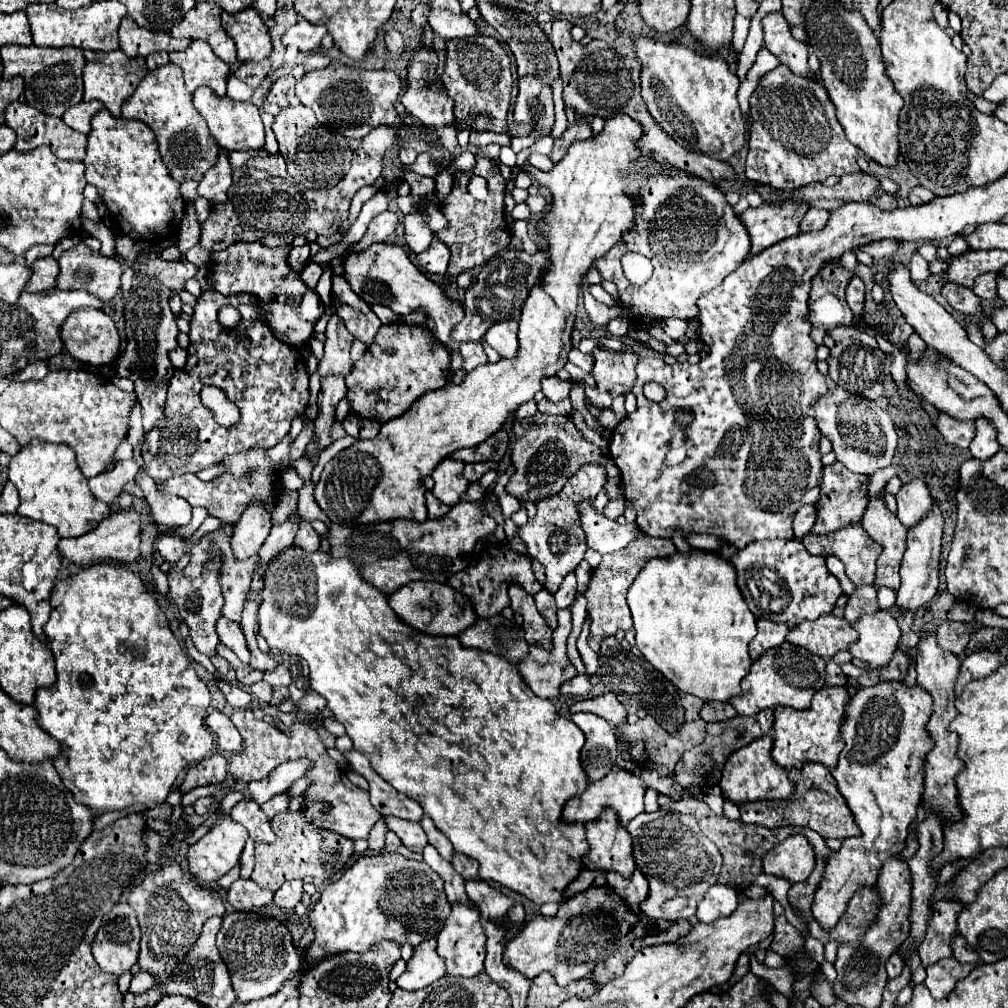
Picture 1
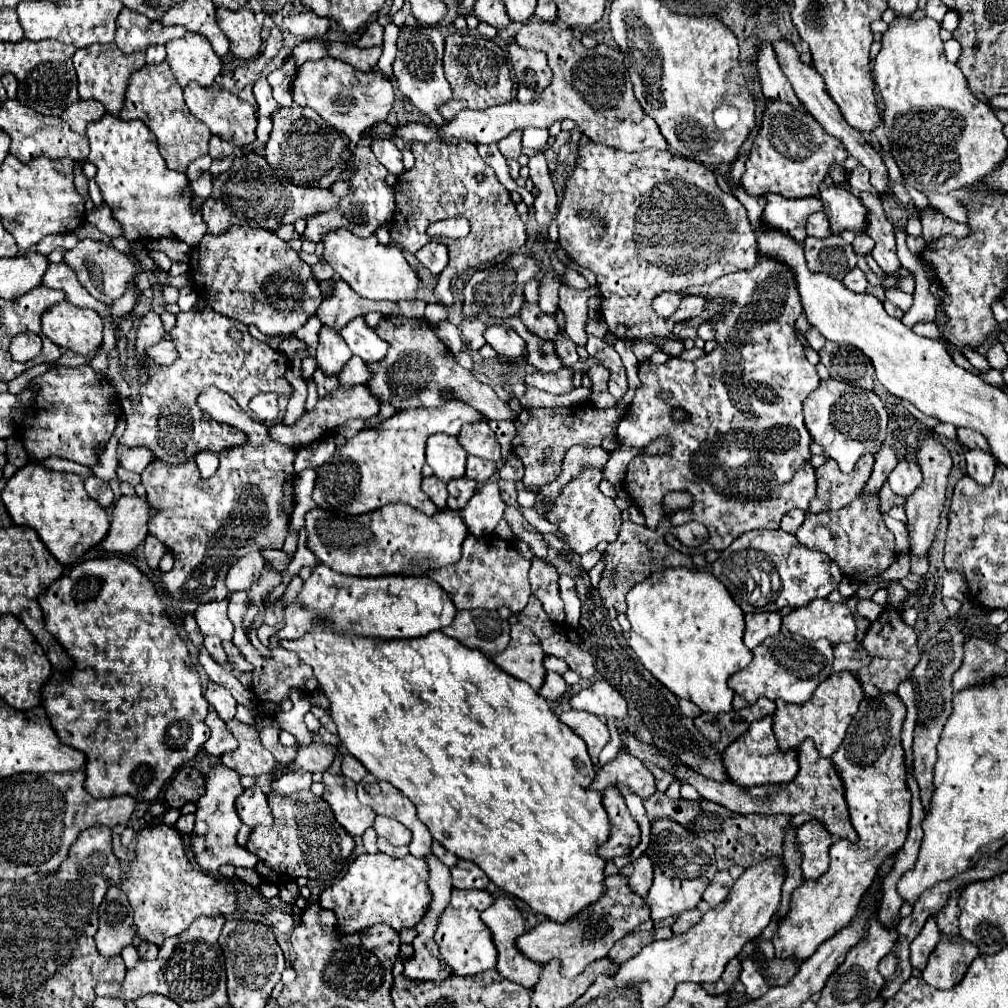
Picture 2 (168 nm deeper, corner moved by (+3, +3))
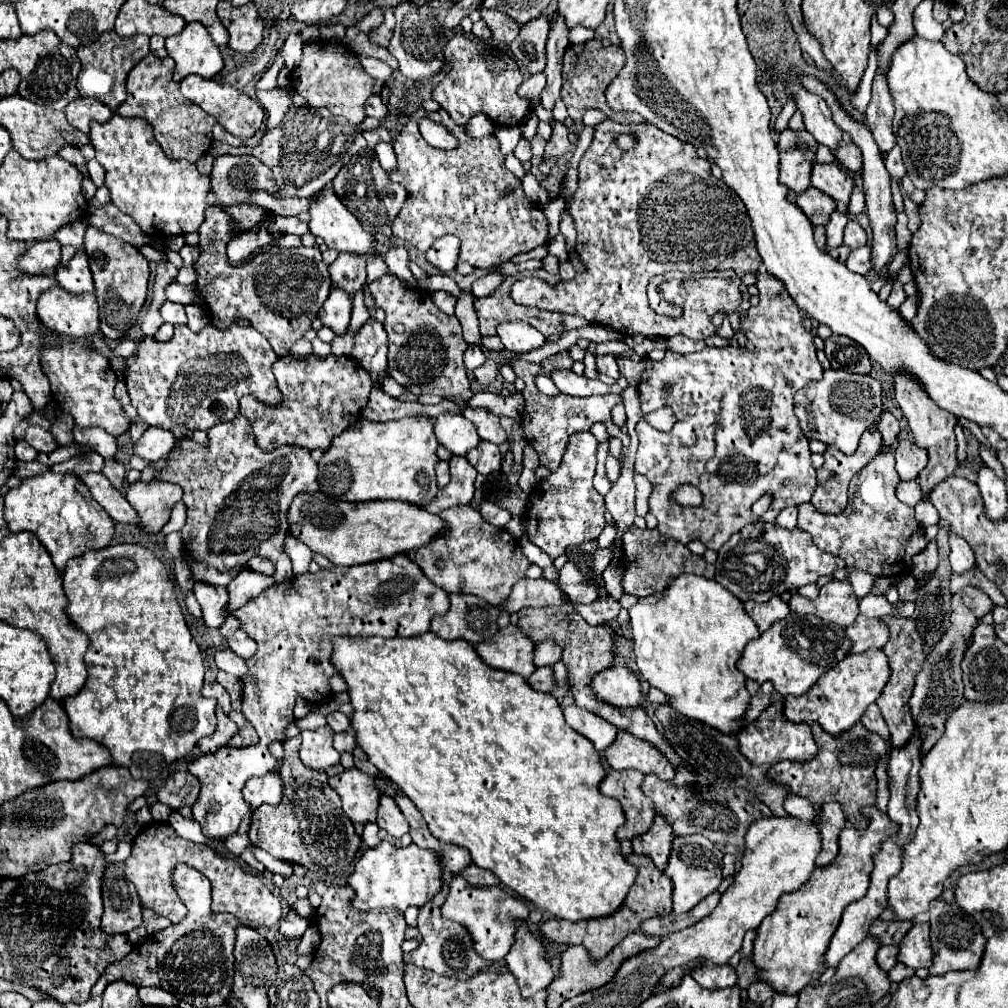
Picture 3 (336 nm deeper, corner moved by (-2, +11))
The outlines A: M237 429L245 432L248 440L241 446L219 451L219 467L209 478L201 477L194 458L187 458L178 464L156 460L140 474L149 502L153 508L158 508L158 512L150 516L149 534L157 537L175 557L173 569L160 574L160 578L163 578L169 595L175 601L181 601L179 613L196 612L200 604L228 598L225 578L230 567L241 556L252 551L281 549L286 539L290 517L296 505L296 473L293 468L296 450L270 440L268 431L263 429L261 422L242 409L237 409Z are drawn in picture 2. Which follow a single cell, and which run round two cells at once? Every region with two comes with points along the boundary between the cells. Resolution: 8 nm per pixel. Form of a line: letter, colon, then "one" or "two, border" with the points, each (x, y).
A: one

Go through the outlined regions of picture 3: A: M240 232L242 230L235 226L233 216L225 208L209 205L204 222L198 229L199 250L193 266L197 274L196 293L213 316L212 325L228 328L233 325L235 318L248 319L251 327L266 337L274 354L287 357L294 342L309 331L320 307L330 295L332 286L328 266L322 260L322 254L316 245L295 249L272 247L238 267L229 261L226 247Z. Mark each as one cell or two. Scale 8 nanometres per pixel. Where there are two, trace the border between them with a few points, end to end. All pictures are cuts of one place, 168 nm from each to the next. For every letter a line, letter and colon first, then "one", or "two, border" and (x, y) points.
A: one

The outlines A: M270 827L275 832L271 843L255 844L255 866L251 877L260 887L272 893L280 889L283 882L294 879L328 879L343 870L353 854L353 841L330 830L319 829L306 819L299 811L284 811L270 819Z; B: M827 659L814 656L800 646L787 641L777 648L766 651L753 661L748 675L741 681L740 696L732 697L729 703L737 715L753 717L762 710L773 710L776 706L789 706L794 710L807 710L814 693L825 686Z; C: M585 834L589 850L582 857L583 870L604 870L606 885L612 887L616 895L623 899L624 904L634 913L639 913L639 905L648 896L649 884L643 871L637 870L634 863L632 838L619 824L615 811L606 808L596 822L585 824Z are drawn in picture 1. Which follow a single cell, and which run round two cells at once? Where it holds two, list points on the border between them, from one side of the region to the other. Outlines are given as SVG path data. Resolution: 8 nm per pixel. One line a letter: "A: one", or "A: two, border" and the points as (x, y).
A: one
B: one
C: two, border (635, 868), (628, 877), (616, 871), (608, 871), (606, 873)

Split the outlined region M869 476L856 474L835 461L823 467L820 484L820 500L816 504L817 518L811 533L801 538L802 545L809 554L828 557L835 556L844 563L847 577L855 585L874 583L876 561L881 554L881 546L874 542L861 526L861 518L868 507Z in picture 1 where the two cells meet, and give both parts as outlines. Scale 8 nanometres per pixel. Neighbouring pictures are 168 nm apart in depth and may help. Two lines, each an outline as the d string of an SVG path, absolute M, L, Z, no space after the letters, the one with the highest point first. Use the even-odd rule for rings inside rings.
M835 461L823 467L823 476L820 484L820 500L816 504L817 518L811 534L823 535L836 532L851 524L861 523L861 518L868 507L869 476L856 474L845 468L841 462Z
M861 523L851 524L851 526L846 526L841 528L841 530L836 530L836 532L829 534L816 535L809 533L801 538L801 542L809 554L822 557L832 555L838 558L838 560L844 563L847 577L855 585L874 583L874 580L876 579L875 572L877 569L876 561L881 554L881 546L874 542L874 539L865 532Z

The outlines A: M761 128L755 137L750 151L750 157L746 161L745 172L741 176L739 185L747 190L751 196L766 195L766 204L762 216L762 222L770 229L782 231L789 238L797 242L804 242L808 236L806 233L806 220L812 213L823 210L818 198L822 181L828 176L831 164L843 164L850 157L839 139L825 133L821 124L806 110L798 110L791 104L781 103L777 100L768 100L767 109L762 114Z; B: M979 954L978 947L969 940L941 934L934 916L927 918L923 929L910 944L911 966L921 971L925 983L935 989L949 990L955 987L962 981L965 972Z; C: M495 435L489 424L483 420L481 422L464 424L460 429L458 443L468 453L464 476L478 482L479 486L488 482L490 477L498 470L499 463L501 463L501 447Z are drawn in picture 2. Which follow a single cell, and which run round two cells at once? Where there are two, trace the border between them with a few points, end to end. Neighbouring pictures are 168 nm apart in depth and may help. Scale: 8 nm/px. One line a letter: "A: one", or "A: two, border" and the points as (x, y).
A: two, border (765, 194), (774, 192), (796, 198), (809, 195), (817, 196)
B: two, border (942, 934), (928, 955), (924, 969), (921, 971)
C: two, border (468, 455), (474, 454), (498, 463)

